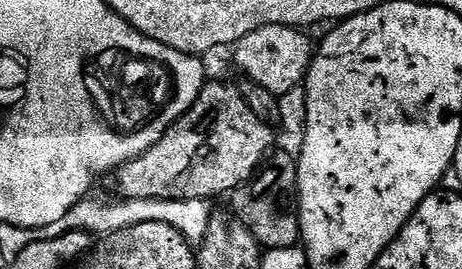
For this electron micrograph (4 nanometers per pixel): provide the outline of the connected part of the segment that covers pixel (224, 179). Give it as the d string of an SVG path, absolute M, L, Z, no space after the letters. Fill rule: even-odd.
M207 81L199 90L196 100L181 116L175 117L174 123L162 131L161 140L148 148L140 156L126 162L113 171L114 186L118 189L119 199L132 200L215 200L223 194L229 196L237 186L249 182L271 153L270 145L274 142L275 132L269 125L257 118L248 108L237 85L229 86L226 82Z

